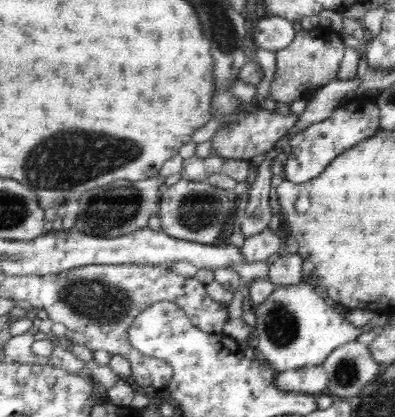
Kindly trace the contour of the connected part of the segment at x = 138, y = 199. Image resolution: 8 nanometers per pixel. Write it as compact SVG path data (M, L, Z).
M159 175L140 181L113 181L108 185L97 187L80 194L80 208L73 228L75 231L101 238L117 238L141 228L149 228L147 224L151 214L158 214L160 209L159 186L165 178Z

